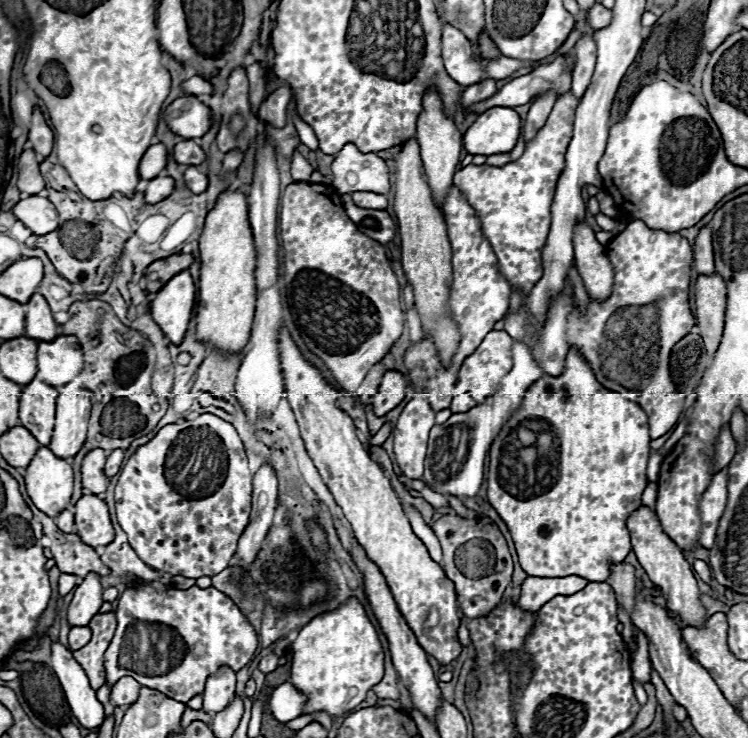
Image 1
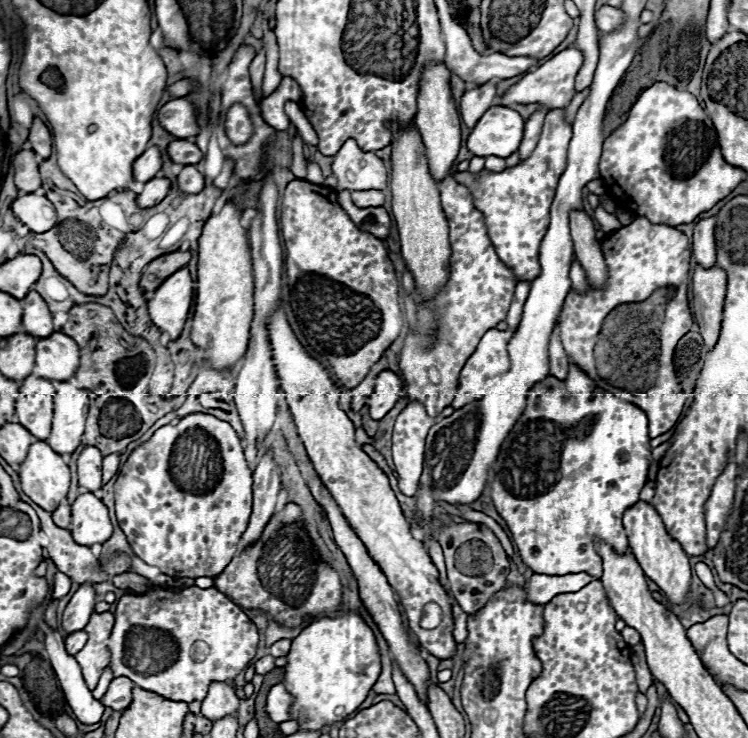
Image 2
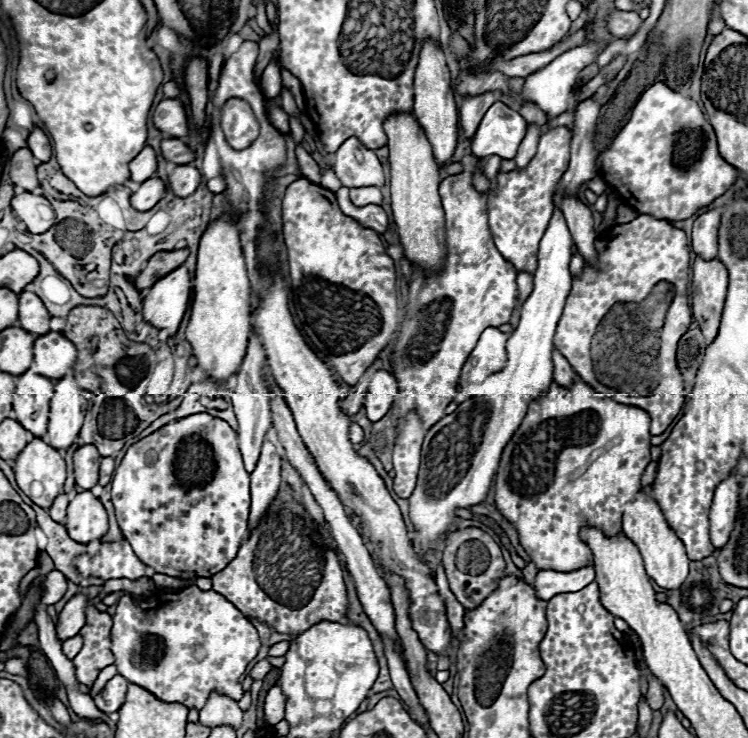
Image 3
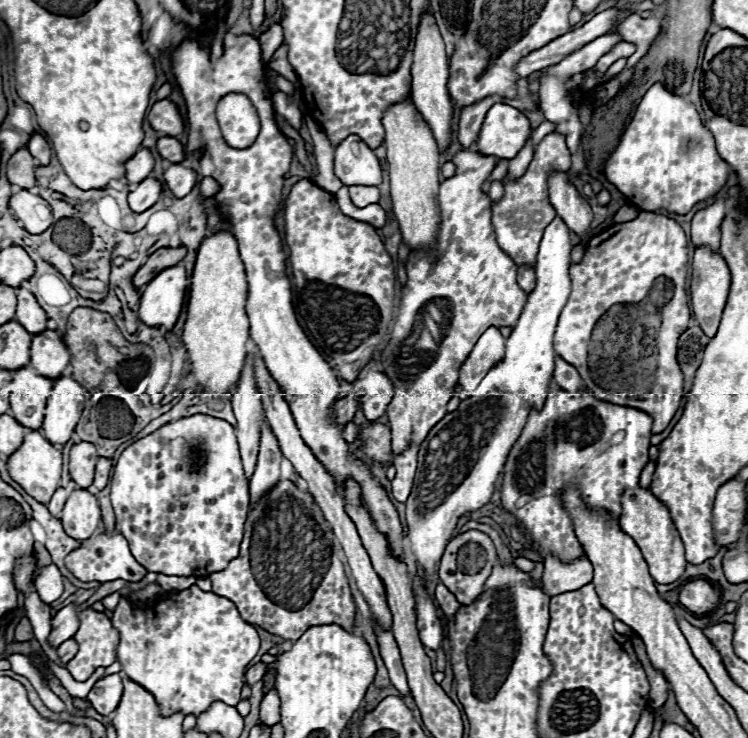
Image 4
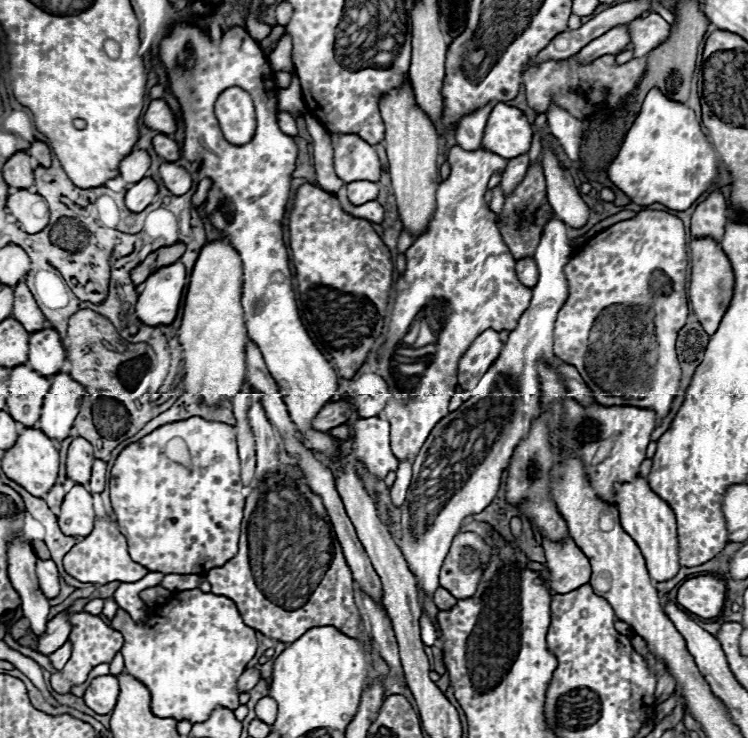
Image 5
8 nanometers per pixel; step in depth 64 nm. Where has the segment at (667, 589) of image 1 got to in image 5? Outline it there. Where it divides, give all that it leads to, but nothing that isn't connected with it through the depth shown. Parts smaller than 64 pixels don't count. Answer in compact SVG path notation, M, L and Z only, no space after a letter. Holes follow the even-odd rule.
M636 476L630 484L616 484L616 506L620 512L622 528L636 540L640 546L650 578L654 582L668 582L680 570L680 556L678 556L678 534L676 534L676 518L672 508L660 500L648 486L646 480Z

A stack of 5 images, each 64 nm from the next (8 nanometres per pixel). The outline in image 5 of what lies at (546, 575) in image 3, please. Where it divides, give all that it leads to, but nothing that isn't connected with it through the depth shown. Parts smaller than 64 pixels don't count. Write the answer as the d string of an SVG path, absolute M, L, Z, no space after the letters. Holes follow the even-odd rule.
M544 540L542 546L550 570L552 594L566 594L590 582L590 562L572 540L564 540L562 544Z

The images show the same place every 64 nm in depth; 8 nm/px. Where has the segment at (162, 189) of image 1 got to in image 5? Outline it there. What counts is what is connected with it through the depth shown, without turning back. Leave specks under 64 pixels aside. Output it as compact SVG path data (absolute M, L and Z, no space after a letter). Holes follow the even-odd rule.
M144 178L126 192L126 206L130 212L142 212L146 206L154 202L156 194L158 194L158 184L152 178Z

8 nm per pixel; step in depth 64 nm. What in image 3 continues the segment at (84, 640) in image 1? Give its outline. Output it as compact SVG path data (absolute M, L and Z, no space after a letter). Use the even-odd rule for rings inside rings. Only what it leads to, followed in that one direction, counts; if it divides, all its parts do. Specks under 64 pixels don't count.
M80 634L72 636L72 640L64 640L64 642L62 642L62 650L64 650L64 654L66 654L68 658L74 658L74 656L80 652L82 642L84 642L84 640L82 640Z

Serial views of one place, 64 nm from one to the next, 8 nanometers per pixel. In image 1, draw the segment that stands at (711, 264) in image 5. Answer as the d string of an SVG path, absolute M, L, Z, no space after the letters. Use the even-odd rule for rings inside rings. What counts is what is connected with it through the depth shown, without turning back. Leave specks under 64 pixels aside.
M698 276L695 282L695 324L700 328L708 354L714 354L722 340L726 312L726 284L722 276Z

